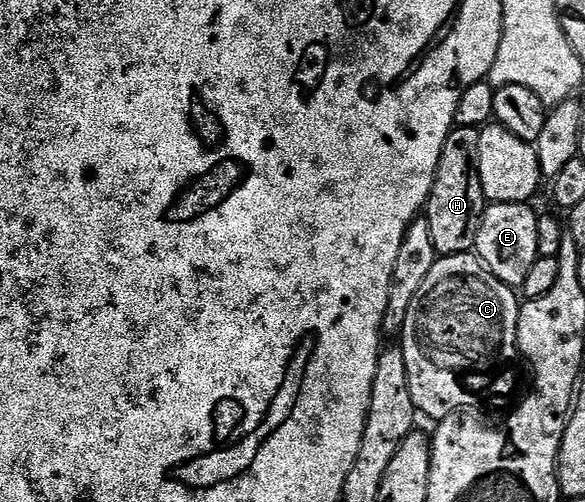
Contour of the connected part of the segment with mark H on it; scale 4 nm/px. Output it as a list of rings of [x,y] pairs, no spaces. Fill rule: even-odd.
[[[453,128],[446,139],[446,147],[442,147],[442,159],[438,159],[438,171],[428,196],[426,216],[430,223],[430,239],[434,239],[434,247],[440,257],[470,253],[476,247],[478,227],[482,227],[486,208],[482,175],[478,171],[479,138],[480,129]]]

